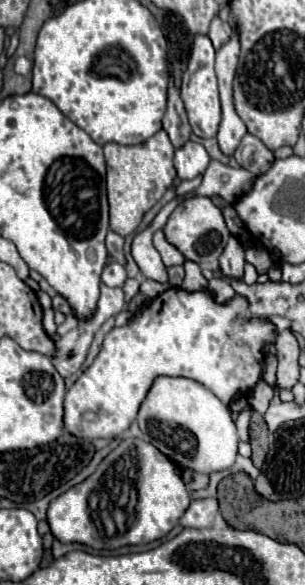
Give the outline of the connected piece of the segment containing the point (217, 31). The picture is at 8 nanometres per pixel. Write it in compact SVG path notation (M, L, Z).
M215 17L213 23L211 23L211 29L209 29L209 39L211 39L213 47L219 49L221 45L225 45L231 39L231 35L233 35L231 25L225 23L225 21L221 21L219 17Z

